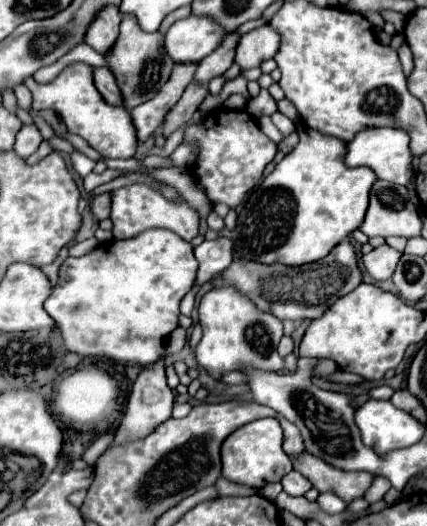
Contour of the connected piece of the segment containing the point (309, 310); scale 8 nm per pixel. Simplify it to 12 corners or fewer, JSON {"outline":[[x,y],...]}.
{"outline":[[348,239],[304,267],[234,261],[232,283],[278,319],[316,319],[362,283]]}

